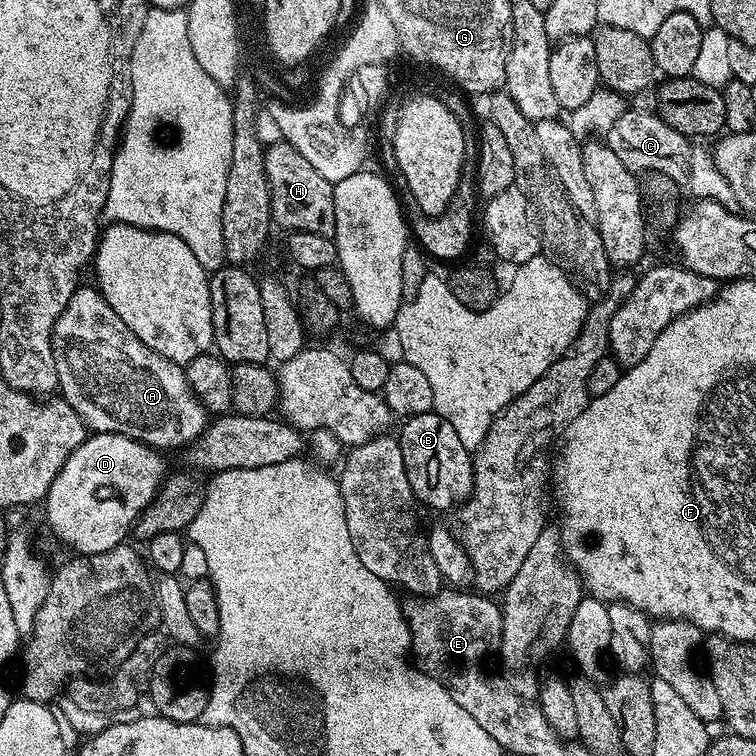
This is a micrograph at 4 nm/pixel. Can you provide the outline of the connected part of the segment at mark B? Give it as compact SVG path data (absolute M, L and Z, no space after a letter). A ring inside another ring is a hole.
M436 411L407 417L398 431L402 462L406 466L406 478L412 487L412 495L421 505L444 512L455 509L467 500L472 492L472 457L455 432Z

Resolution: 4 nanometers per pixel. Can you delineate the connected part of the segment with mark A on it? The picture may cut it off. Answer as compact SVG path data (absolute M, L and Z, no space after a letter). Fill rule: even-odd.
M77 287L70 298L66 310L58 318L52 328L52 349L58 374L58 392L63 400L74 406L77 414L83 418L85 425L93 433L117 432L135 440L141 440L150 448L180 448L196 440L210 423L210 413L198 402L198 398L190 390L188 379L181 365L170 362L170 358L162 358L146 342L142 342L114 314L114 310L95 287Z

